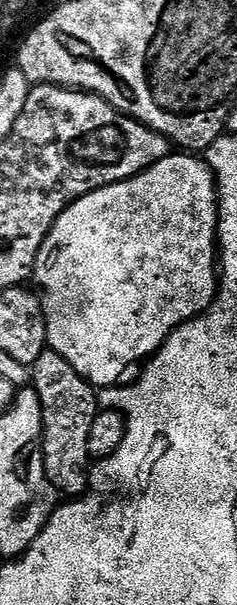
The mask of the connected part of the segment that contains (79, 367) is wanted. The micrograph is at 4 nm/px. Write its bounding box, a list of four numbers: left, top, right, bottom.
[35,152,219,388]

